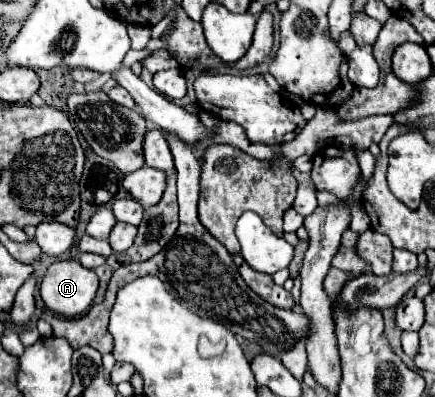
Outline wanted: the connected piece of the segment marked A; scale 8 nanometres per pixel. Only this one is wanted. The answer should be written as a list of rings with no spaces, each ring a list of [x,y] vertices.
[[[77,260],[53,262],[41,282],[41,298],[45,306],[61,316],[81,316],[97,294],[99,280],[93,270],[83,268]]]

